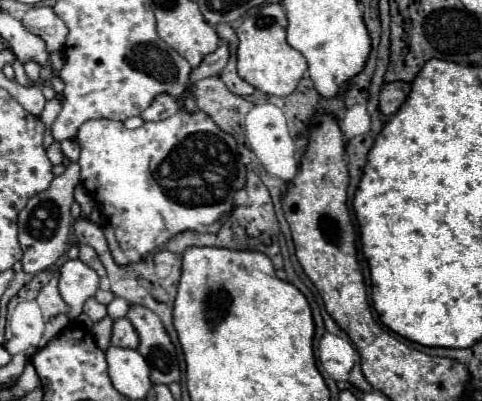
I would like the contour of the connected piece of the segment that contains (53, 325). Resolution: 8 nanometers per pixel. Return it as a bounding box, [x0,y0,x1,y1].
[38,315,68,347]

